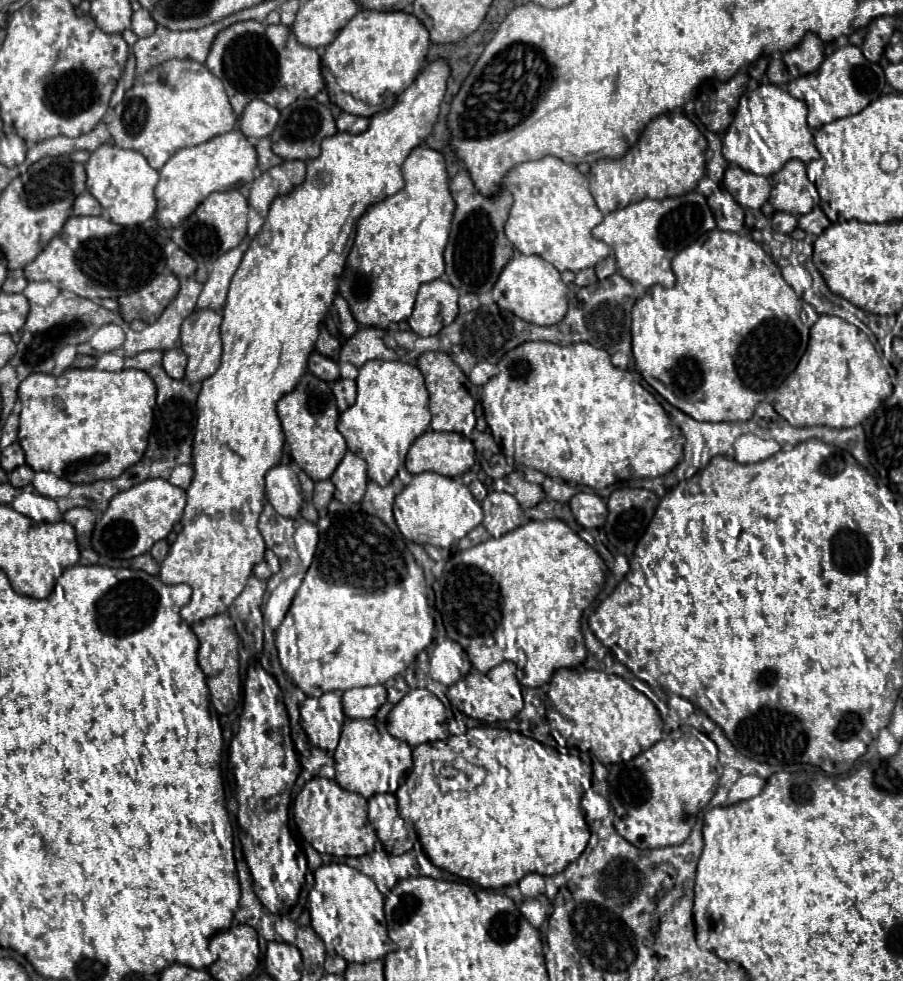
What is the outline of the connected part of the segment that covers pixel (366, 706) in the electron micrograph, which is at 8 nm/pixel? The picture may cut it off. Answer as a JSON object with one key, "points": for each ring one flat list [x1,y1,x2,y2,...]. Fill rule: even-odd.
{"points":[[382,684,352,688,342,696,342,706,348,718,372,718,387,701,387,690]]}

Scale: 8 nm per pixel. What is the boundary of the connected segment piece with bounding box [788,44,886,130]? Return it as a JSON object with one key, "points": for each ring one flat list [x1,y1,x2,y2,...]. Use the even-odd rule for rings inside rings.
{"points":[[846,44,836,48,834,54,830,54,822,62,818,72,792,80,788,84,788,92,808,106,808,126,816,130,828,122,834,122,838,118,846,118,864,110,870,102,880,98,884,84,886,80,880,64,866,60,858,46]]}

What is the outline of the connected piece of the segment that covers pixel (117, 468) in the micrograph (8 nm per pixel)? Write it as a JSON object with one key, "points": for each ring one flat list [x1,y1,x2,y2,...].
{"points":[[70,368,62,376,34,374,20,384,18,396,22,402,18,442,26,454,26,464,34,472,52,472,62,480,70,480,72,484,118,478,126,468,140,462,148,446,156,404,156,386,142,370,104,372,96,368]]}

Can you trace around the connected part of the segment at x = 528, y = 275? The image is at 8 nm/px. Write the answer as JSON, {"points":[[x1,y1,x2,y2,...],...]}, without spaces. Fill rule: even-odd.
{"points":[[514,256,498,276,498,282,492,288,492,298,502,310,536,326,558,324,568,312,568,286,562,282,560,272,540,256]]}

